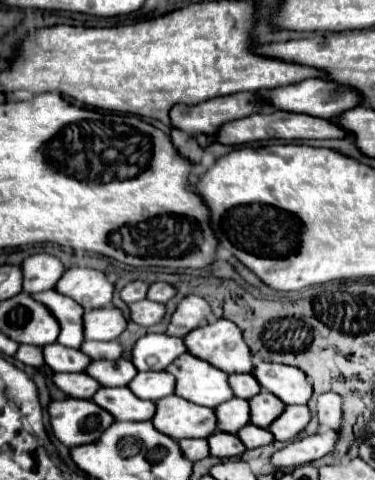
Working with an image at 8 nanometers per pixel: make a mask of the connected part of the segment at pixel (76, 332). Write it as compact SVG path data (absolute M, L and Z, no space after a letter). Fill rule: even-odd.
M55 290L37 292L37 294L31 294L31 298L41 302L59 322L61 332L57 336L57 342L67 348L79 348L83 342L83 336L81 336L83 308L79 304L73 304L73 300L69 300L67 296L61 296Z

